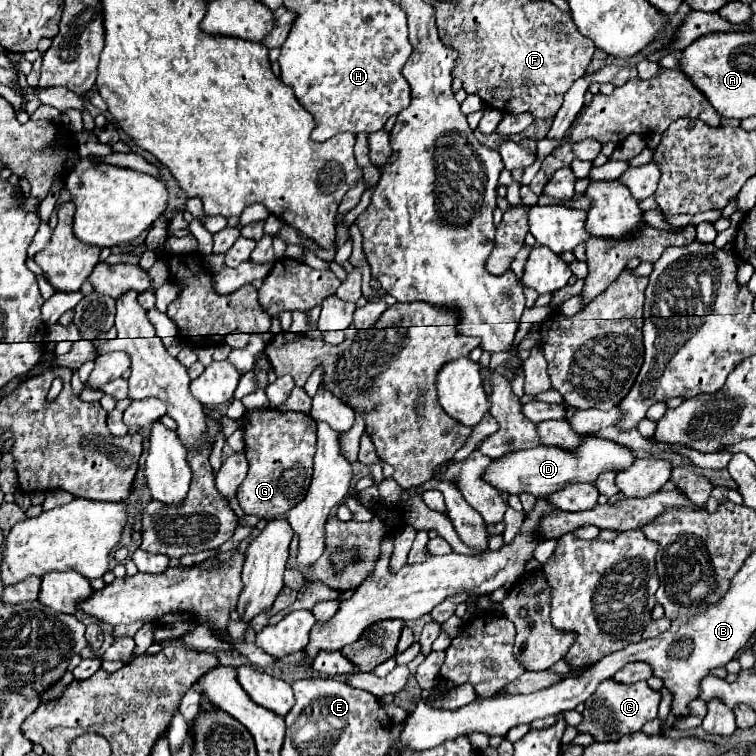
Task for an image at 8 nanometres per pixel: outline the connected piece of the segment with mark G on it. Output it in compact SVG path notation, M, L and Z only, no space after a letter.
M258 408L246 414L244 424L244 454L250 464L248 476L238 490L238 502L246 514L276 514L258 516L264 520L282 518L290 508L306 496L312 476L312 458L316 448L316 422L302 412L280 412L274 408Z

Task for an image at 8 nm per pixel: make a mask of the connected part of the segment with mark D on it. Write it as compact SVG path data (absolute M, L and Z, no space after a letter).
M586 434L582 436L582 442L572 450L564 450L558 446L536 446L530 450L510 452L498 460L492 460L492 464L486 468L484 480L488 480L494 488L510 494L520 494L524 490L534 496L542 496L558 492L576 482L594 482L604 472L620 472L624 468L630 468L634 460L636 456L630 448L608 438Z

